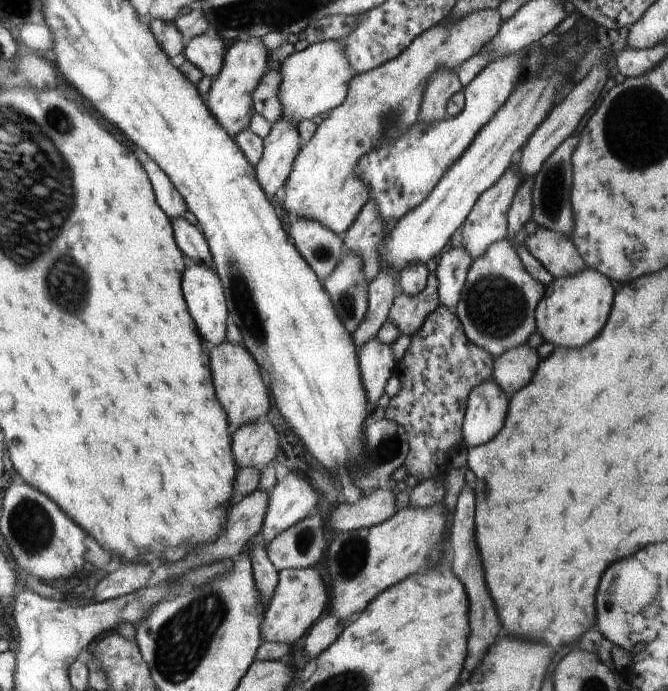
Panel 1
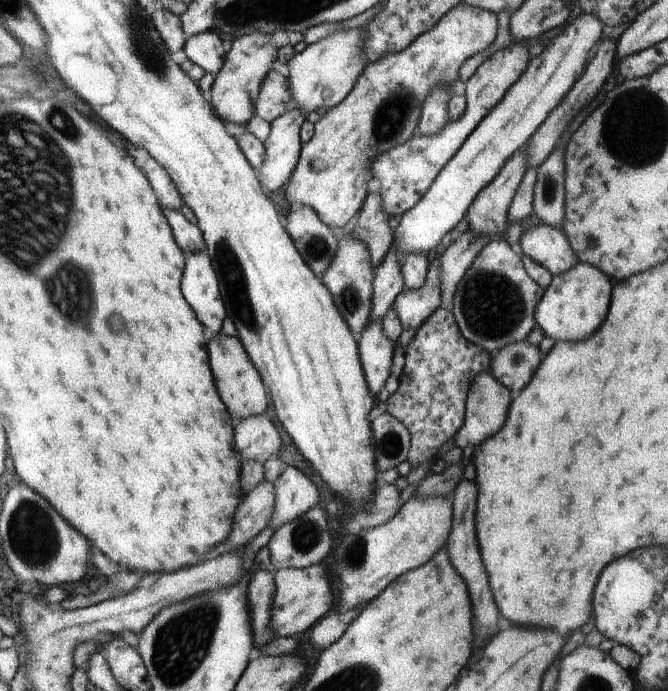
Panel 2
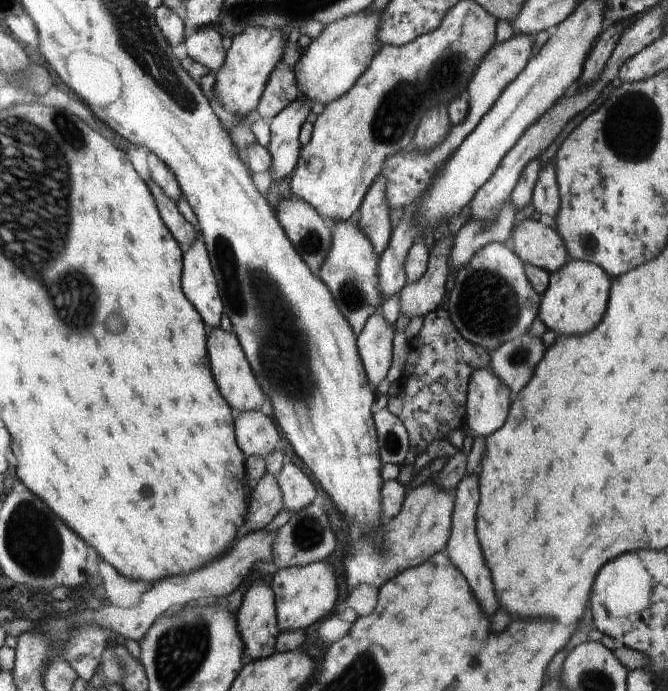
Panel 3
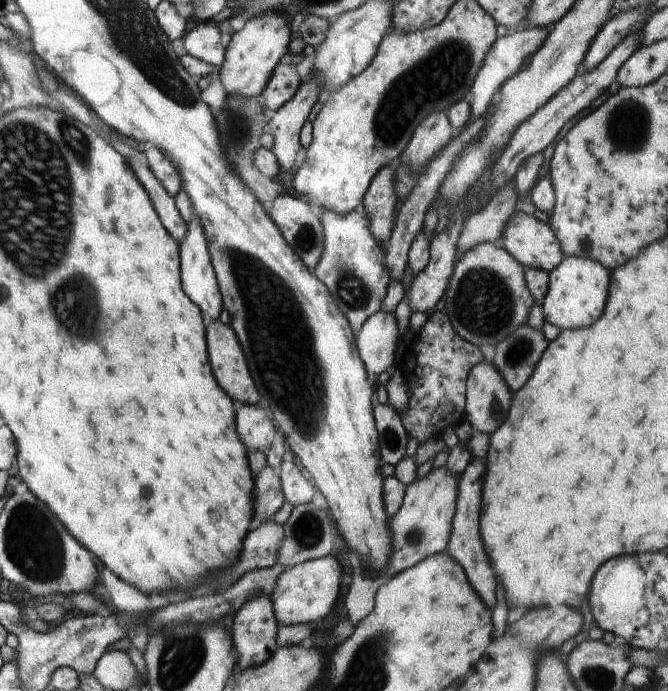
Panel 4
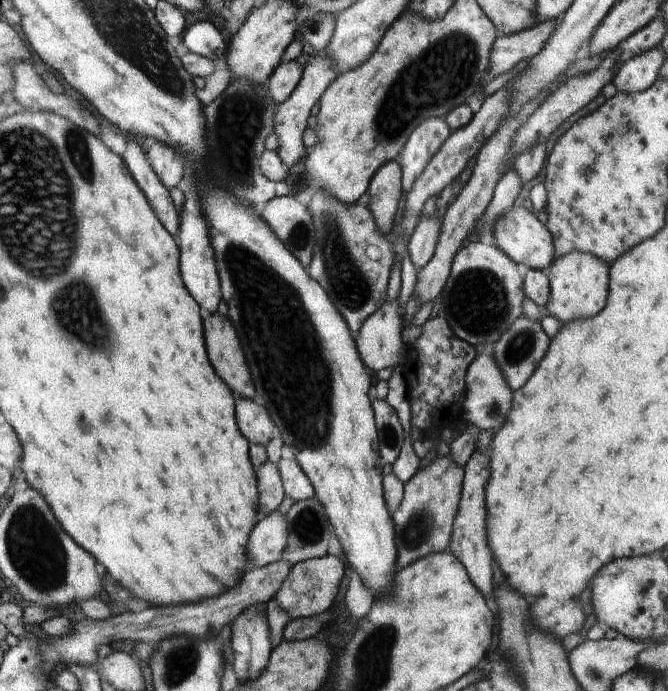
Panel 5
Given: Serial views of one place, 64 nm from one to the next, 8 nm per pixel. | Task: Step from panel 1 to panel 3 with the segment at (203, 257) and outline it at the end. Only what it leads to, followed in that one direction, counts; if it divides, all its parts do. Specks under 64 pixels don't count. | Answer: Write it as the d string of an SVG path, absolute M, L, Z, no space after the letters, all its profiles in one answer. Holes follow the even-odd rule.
M148 179L146 184L156 201L160 216L164 220L166 228L170 230L172 236L176 239L179 247L186 251L189 244L193 241L195 234L198 233L188 221L184 219L178 211L177 204L171 201L162 192L162 189L152 179Z

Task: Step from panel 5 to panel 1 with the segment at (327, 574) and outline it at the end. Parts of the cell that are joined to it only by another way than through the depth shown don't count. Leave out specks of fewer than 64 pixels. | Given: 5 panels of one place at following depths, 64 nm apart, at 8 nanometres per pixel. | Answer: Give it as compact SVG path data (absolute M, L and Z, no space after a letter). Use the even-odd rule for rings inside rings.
M314 567L305 569L282 569L278 572L279 579L274 596L261 620L261 638L270 642L293 644L311 626L321 619L326 610L328 594L320 573Z

